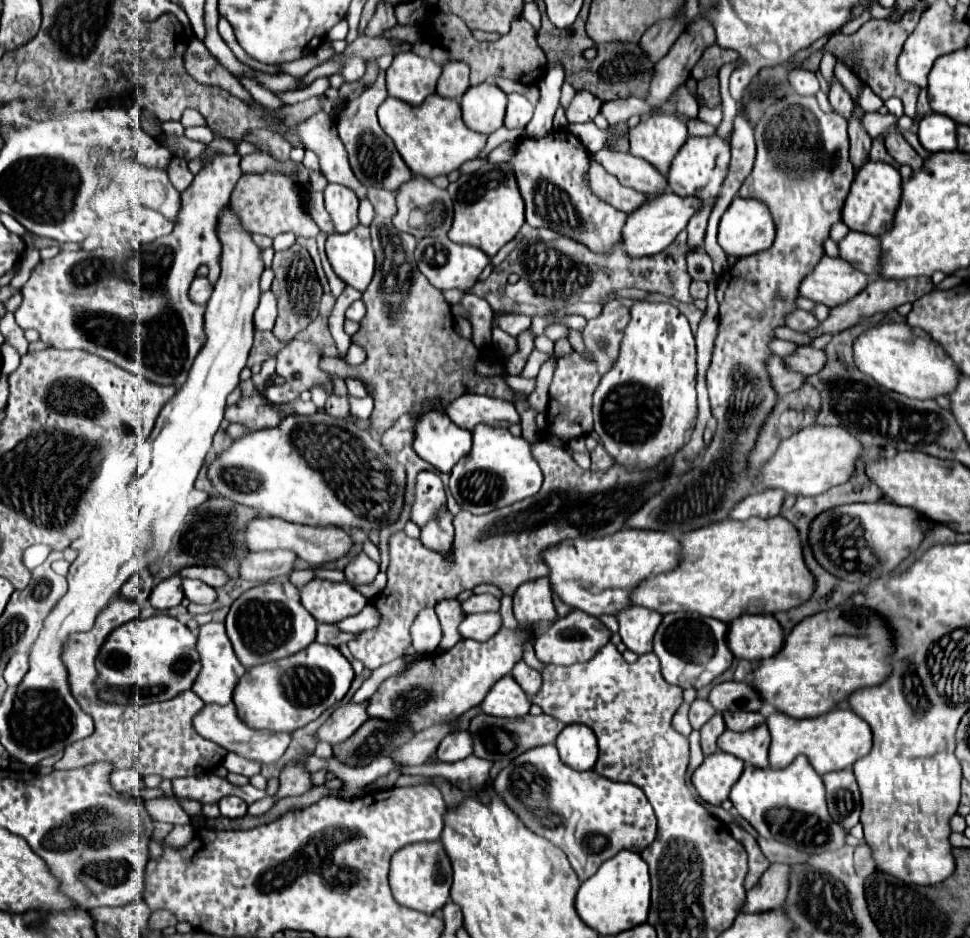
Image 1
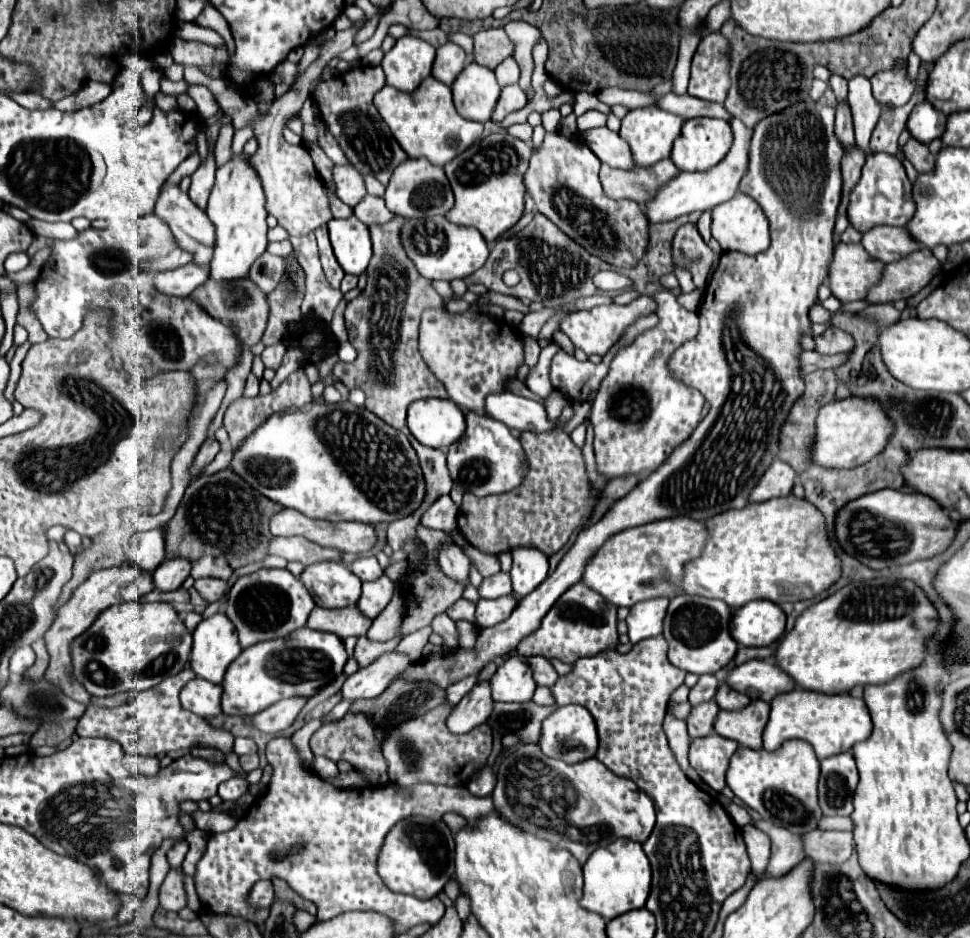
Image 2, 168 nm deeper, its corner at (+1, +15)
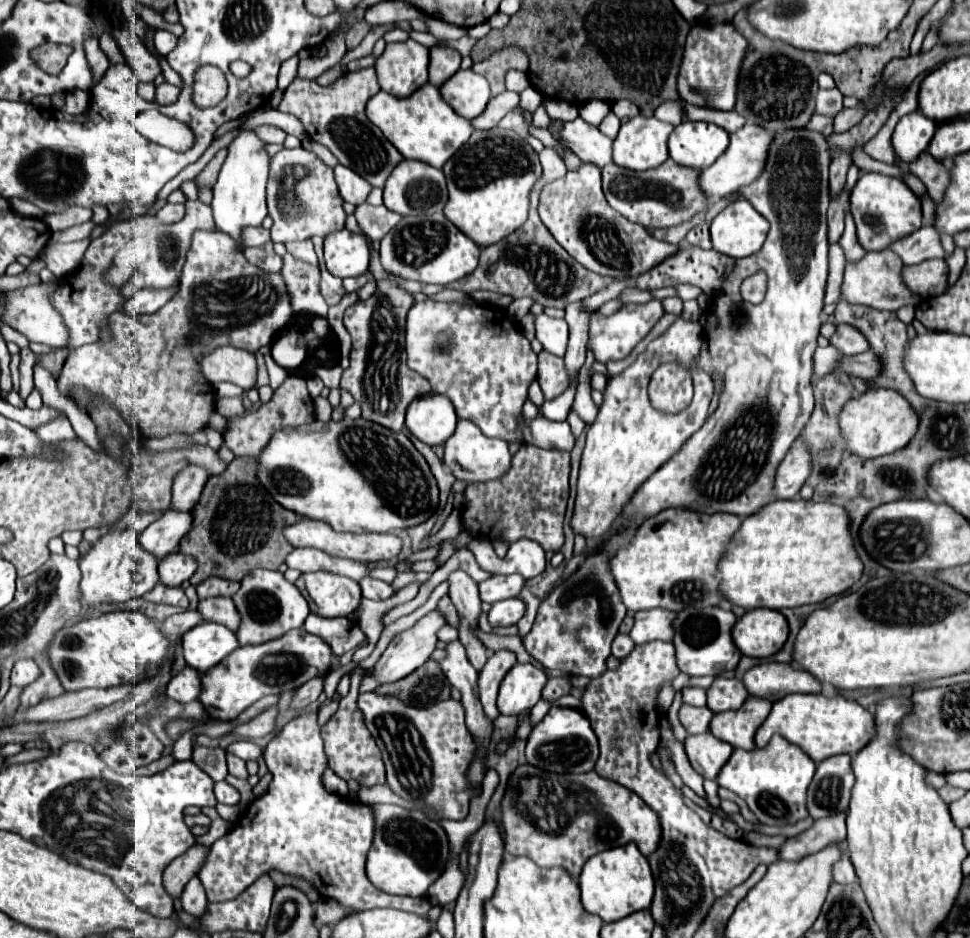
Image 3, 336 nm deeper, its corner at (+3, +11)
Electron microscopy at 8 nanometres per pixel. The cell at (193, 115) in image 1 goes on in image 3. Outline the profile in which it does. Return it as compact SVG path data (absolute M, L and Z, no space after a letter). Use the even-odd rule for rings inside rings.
M162 83L156 87L156 103L158 105L170 105L170 103L174 103L174 99L178 99L178 95L180 95L180 89L176 85Z

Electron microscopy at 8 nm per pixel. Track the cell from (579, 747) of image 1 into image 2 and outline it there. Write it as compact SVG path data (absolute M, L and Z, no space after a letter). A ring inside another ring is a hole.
M566 705L558 707L552 717L544 719L544 733L540 737L540 747L548 757L560 757L566 763L580 763L596 755L598 735L594 717L582 705Z

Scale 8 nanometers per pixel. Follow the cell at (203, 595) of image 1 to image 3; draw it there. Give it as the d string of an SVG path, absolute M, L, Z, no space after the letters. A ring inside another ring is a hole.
M224 597L224 599L206 599L206 601L200 601L198 603L198 609L200 613L204 615L206 621L214 621L214 623L220 623L224 627L228 627L230 631L238 631L240 627L240 613L234 605L234 601L230 597Z

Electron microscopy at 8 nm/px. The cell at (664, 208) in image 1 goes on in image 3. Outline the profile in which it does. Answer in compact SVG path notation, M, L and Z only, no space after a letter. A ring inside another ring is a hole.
M746 123L744 129L736 131L734 135L730 135L730 145L728 149L714 161L714 165L710 165L708 169L704 169L700 173L700 185L702 189L716 201L724 195L730 195L734 191L738 191L740 187L750 185L752 181L758 179L758 175L762 175L764 167L766 167L766 159L768 159L768 151L772 145L772 133L768 133L766 129L762 129L760 125L752 125Z

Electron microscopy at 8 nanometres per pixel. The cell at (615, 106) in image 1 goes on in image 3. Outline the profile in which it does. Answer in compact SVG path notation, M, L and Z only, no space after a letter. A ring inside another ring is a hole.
M686 105L686 111L688 111L688 119L720 125L728 133L736 133L746 123L746 119L742 115L738 115L736 111L718 111L718 109L714 111L714 109L702 109L702 107L694 107L694 105Z

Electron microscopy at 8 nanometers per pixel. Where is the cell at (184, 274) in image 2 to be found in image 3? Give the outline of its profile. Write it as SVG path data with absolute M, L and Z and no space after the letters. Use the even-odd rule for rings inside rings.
M178 285L174 289L138 289L134 293L132 299L126 301L126 305L122 307L122 313L130 315L130 317L138 317L142 313L154 313L156 309L160 309L174 293L178 291Z

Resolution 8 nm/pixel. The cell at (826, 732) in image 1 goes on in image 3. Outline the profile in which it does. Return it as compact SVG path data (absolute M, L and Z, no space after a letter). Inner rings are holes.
M822 693L786 695L784 699L780 699L772 705L770 717L766 717L764 725L758 727L758 733L754 737L756 745L764 747L774 733L782 735L784 739L792 741L802 751L806 751L806 755L814 763L820 763L822 759L838 755L838 753L856 755L862 747L866 747L874 739L876 723L874 723L872 713L868 713L856 701L844 699L840 695L834 695L834 697L824 697Z

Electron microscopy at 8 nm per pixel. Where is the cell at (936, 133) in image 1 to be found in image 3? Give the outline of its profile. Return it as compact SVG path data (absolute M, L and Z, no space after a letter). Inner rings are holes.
M920 111L908 113L896 125L892 135L892 149L900 163L912 163L922 151L928 149L928 143L936 131L936 123L924 117Z

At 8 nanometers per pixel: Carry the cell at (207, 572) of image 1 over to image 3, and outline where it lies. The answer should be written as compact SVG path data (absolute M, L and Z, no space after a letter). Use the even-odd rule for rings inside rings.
M208 577L206 581L202 581L196 587L200 599L208 599L208 597L232 597L238 589L240 589L240 583L226 581L226 579L220 579L220 577Z

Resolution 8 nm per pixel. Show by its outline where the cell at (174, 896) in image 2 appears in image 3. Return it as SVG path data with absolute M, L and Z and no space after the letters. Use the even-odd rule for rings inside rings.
M192 845L186 853L176 857L164 871L164 887L166 891L178 899L182 895L184 885L200 871L208 855L206 845Z

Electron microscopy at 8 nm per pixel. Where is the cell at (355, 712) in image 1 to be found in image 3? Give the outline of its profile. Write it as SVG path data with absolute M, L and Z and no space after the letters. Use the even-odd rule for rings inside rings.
M434 609L434 611L430 611L428 615L424 615L420 621L416 621L414 627L410 627L410 629L398 633L398 635L394 637L394 641L388 645L388 649L384 651L384 655L380 657L380 661L376 663L376 667L374 667L374 675L378 677L378 681L380 681L380 683L398 681L398 679L410 675L410 673L412 673L414 669L418 669L420 665L424 665L424 663L430 659L430 655L434 653L434 649L436 649L438 631L440 631L446 623L448 623L448 621L446 621L444 613L438 611L438 609Z

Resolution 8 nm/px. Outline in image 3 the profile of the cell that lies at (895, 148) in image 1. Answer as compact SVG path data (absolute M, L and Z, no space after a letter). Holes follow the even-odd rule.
M922 153L914 165L910 165L910 171L926 185L928 195L934 203L940 203L948 185L950 185L950 171L938 163L930 153Z

